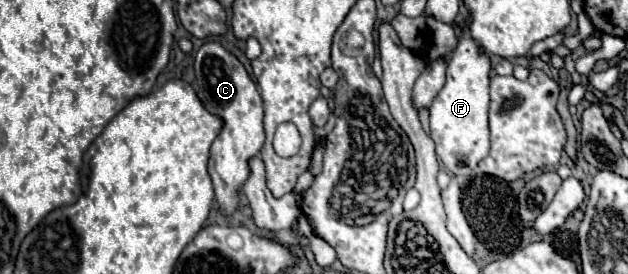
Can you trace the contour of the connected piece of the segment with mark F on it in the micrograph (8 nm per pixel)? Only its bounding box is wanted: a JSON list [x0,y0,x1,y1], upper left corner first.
[430,35,490,177]

